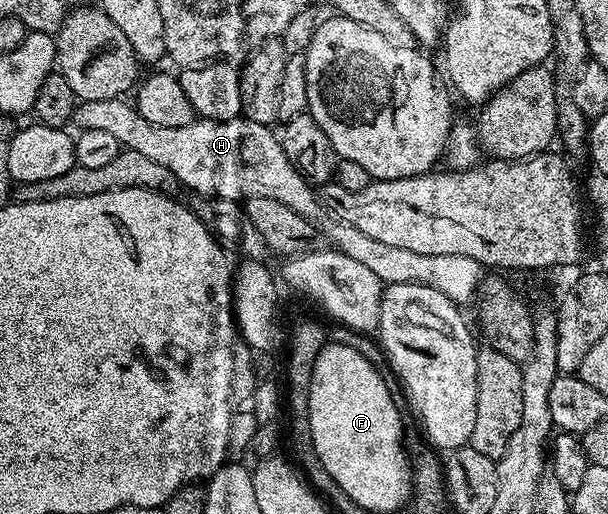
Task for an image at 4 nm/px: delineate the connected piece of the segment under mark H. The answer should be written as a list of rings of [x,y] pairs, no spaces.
[[[116,97],[115,99],[99,99],[98,101],[82,101],[75,109],[75,125],[78,130],[98,129],[107,131],[124,148],[131,151],[139,151],[139,155],[147,155],[155,163],[162,167],[167,167],[171,175],[182,186],[186,185],[189,189],[194,189],[197,195],[205,199],[222,197],[228,201],[238,203],[244,202],[247,197],[262,197],[263,199],[279,199],[286,207],[291,207],[299,215],[310,221],[312,225],[319,226],[320,232],[329,236],[328,244],[338,250],[343,255],[349,255],[359,263],[367,263],[371,271],[385,285],[402,285],[411,283],[412,285],[426,285],[435,287],[447,299],[451,299],[454,305],[464,306],[464,301],[472,302],[475,294],[483,280],[483,266],[475,259],[467,259],[463,255],[419,255],[419,251],[406,251],[404,247],[391,247],[388,243],[379,243],[372,235],[363,235],[356,227],[351,227],[351,223],[340,219],[321,222],[327,212],[320,196],[315,192],[314,186],[305,180],[305,176],[294,167],[291,159],[283,151],[278,134],[272,133],[273,129],[268,125],[260,125],[251,122],[248,118],[240,115],[230,121],[210,121],[204,119],[194,119],[183,127],[161,127],[156,123],[149,123],[147,119],[137,113],[132,104],[129,105],[125,99]]]

